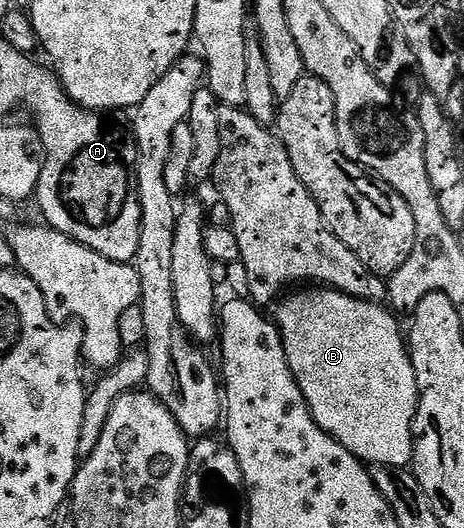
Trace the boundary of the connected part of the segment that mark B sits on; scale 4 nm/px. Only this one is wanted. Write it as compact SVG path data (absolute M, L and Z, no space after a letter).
M299 291L302 291L299 295L287 294L277 304L276 326L282 335L288 365L308 401L312 417L318 422L320 429L340 441L344 449L351 451L363 463L409 468L414 462L414 418L418 408L418 382L410 360L403 324L402 327L398 324L399 316L381 302L357 299L343 291Z

